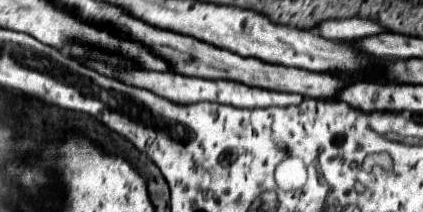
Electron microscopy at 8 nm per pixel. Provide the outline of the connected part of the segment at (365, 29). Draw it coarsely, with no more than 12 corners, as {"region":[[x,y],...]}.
{"region":[[365,19],[325,21],[319,31],[331,41],[383,33]]}

